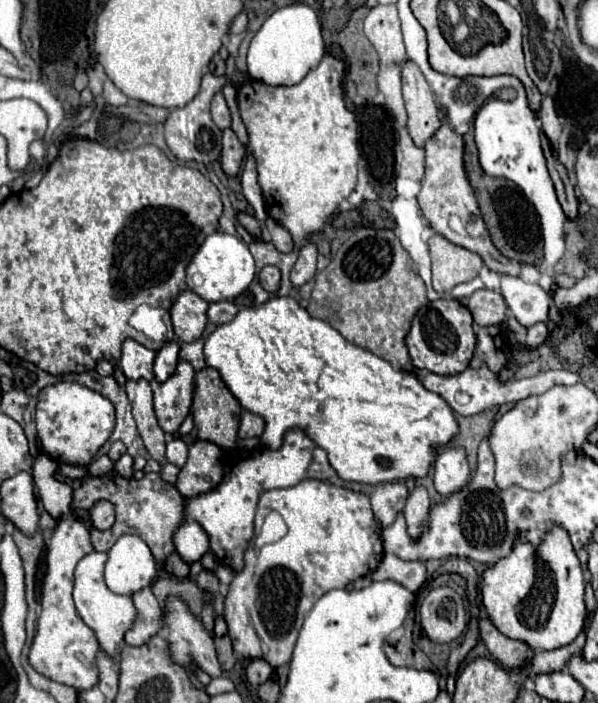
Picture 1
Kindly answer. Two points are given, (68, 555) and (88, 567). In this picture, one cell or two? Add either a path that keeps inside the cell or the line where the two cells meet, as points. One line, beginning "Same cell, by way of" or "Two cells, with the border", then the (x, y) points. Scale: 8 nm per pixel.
Two cells, with the border (95, 551), (82, 557), (76, 565), (73, 600), (78, 615), (94, 631), (100, 646)

